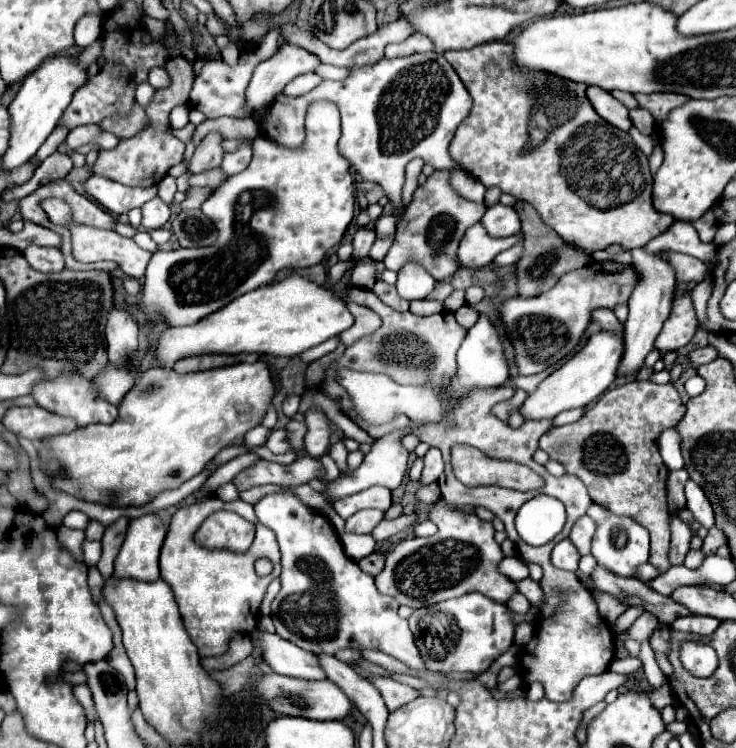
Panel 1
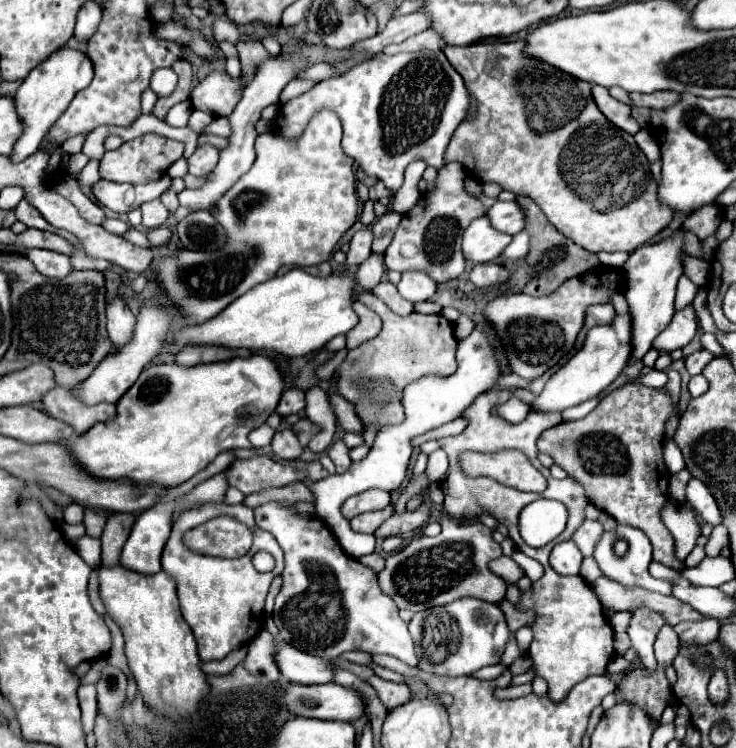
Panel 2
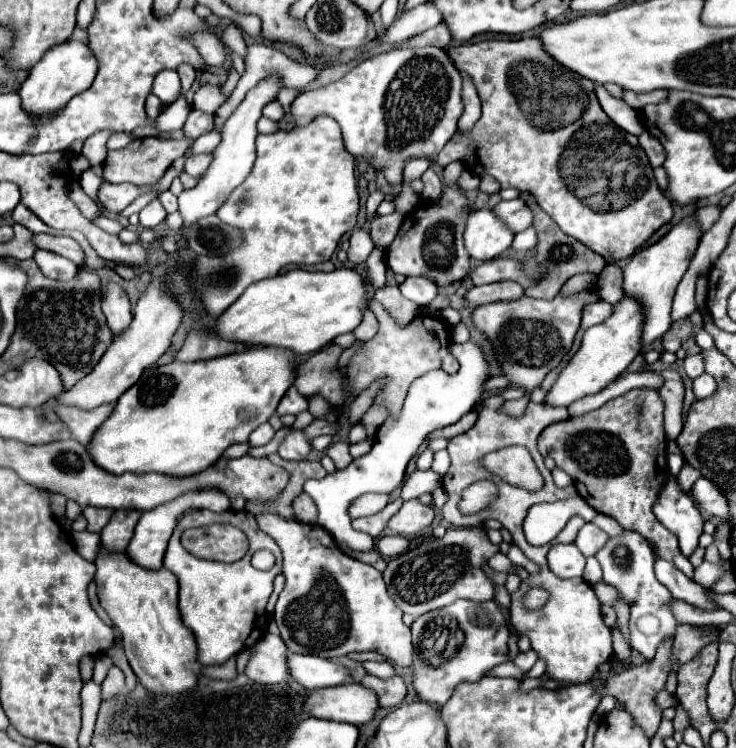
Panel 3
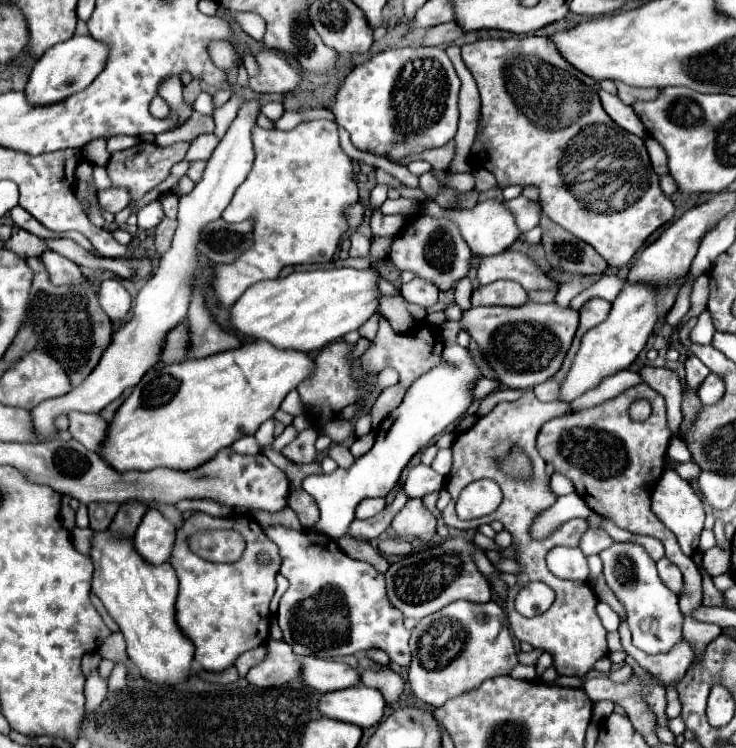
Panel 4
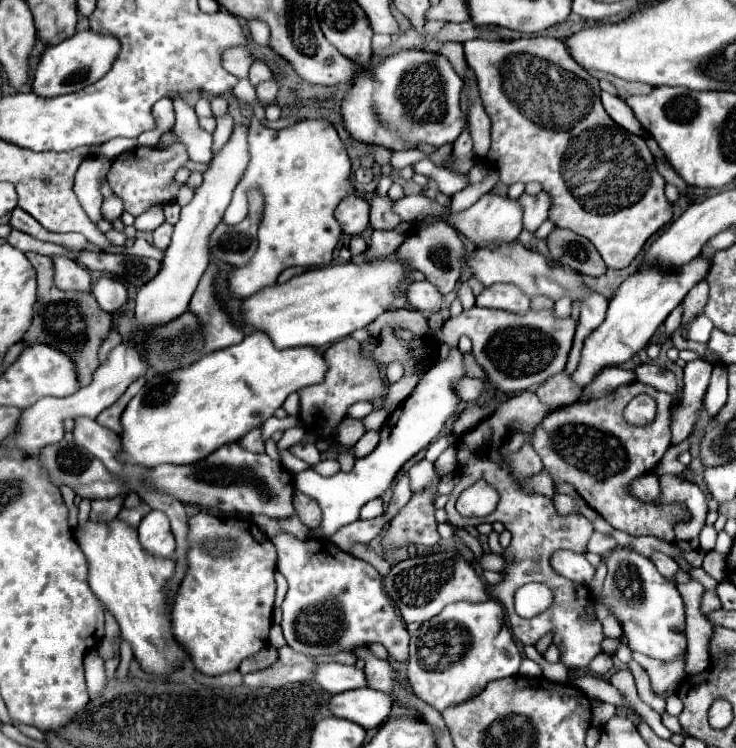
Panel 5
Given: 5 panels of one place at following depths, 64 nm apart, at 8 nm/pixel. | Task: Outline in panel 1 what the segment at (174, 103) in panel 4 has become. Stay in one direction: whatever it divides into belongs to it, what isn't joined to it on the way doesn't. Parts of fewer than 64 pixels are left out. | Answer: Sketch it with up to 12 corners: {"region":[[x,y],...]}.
{"region":[[152,68],[148,82],[154,90],[170,86],[170,74],[164,68]]}

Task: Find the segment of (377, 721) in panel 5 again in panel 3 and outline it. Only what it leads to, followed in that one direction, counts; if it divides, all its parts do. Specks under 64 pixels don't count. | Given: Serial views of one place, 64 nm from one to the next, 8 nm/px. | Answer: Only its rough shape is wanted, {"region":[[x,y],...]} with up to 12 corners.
{"region":[[362,684],[322,688],[304,700],[310,716],[368,724],[378,696]]}

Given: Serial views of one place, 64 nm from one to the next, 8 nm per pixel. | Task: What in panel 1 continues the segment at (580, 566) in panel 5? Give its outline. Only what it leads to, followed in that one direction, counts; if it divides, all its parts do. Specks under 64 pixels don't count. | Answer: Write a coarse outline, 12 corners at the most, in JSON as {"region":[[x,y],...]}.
{"region":[[566,538],[552,550],[552,564],[576,572],[580,554]]}

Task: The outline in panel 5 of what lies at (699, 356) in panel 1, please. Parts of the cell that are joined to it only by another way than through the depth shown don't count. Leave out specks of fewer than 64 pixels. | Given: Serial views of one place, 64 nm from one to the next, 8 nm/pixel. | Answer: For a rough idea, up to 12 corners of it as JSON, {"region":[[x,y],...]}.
{"region":[[712,364],[684,366],[682,400],[670,430],[672,444],[686,440],[704,410]]}

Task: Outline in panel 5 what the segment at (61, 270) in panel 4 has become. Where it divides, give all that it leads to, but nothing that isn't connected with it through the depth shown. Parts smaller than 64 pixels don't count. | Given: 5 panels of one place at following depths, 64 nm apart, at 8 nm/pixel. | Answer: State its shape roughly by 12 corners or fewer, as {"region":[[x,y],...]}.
{"region":[[54,256],[56,286],[90,292],[90,270]]}

